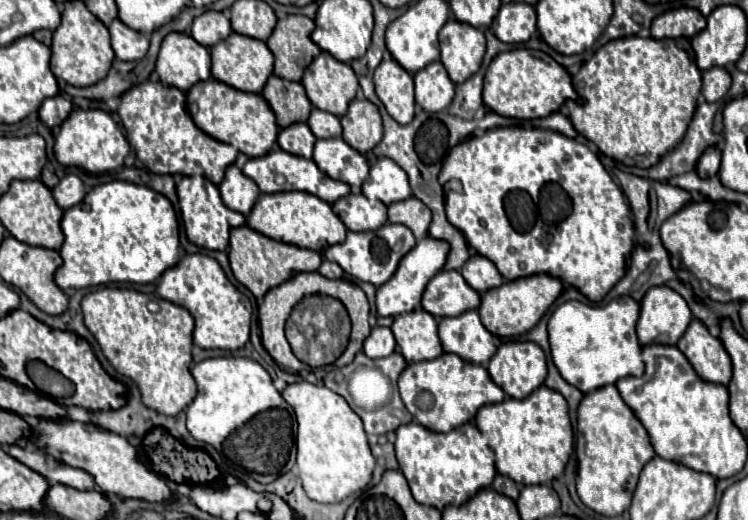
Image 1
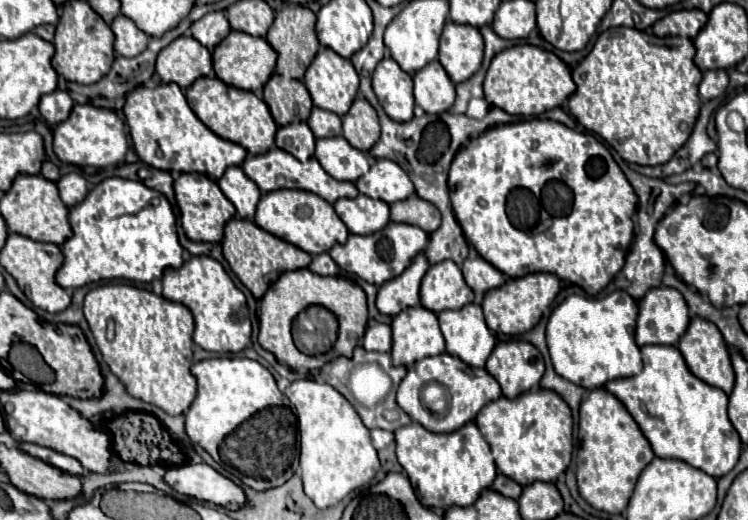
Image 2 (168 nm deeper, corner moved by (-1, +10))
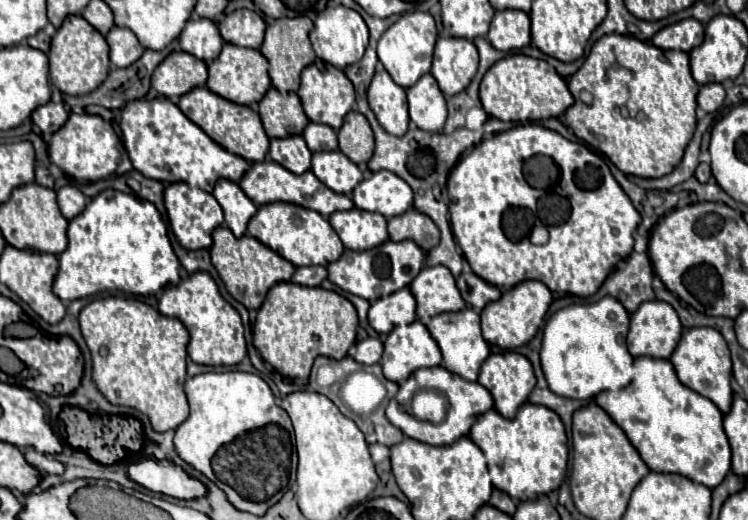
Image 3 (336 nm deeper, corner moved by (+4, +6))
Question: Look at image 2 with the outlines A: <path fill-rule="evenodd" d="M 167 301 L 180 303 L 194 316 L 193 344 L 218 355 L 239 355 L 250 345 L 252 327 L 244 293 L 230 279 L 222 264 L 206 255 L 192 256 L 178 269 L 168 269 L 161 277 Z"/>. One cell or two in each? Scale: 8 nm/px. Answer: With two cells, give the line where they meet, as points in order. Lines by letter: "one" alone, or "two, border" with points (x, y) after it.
A: one

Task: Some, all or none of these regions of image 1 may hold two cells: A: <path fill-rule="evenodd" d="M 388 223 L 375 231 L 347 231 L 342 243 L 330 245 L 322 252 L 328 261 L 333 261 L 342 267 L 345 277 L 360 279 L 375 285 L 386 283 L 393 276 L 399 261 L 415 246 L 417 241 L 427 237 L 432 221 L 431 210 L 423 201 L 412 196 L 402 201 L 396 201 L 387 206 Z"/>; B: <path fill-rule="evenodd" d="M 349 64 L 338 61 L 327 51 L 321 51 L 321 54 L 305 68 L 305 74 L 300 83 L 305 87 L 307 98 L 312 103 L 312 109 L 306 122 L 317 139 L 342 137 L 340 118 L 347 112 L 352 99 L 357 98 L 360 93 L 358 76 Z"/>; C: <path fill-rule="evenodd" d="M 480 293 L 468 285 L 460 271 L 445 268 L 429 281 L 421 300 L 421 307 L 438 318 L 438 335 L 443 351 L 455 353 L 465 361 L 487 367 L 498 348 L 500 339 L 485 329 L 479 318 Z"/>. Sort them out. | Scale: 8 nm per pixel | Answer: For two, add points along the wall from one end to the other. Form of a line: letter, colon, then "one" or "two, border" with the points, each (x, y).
A: two, border (388, 222), (404, 224), (417, 240)
B: two, border (312, 106), (332, 112), (340, 117)
C: two, border (477, 310), (464, 310), (455, 316), (442, 316), (438, 318)

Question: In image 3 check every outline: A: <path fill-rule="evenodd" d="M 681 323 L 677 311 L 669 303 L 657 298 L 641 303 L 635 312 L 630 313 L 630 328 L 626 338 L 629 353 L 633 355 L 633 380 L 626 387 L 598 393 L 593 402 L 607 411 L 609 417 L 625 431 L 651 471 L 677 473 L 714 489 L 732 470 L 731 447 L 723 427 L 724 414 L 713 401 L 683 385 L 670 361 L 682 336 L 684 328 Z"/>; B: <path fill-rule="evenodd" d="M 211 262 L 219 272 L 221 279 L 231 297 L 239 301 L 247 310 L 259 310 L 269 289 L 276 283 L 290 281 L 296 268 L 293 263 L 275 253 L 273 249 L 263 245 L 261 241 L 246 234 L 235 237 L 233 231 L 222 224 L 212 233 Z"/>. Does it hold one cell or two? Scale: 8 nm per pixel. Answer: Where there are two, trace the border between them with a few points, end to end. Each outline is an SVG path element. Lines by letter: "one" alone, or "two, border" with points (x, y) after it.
A: two, border (633, 357), (647, 355), (656, 358), (667, 358), (669, 360)
B: one

